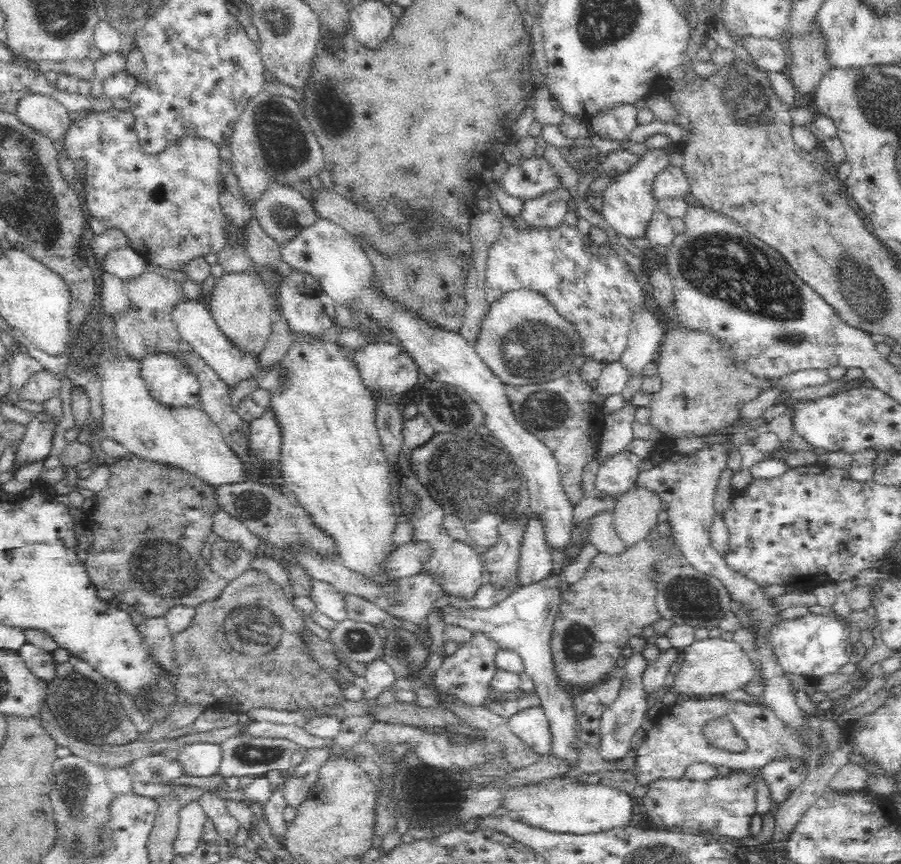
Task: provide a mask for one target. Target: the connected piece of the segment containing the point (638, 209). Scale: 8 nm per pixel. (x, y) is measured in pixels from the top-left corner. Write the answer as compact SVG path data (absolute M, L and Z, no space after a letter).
M672 143L664 149L646 151L634 166L613 177L604 189L600 214L610 226L616 229L618 235L630 239L644 237L644 228L648 226L653 212L657 209L658 200L653 193L654 179L662 169L668 166L671 153L679 153L677 143Z

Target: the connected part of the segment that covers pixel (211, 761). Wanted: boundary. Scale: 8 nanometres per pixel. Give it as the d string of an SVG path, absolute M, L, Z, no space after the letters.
M196 741L190 746L178 748L177 764L183 776L208 777L217 774L221 751L218 744L209 744L207 741Z

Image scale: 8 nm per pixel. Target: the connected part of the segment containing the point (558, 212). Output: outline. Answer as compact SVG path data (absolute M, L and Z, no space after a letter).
M560 186L542 196L525 200L520 213L530 227L554 228L564 223L570 200L570 192Z

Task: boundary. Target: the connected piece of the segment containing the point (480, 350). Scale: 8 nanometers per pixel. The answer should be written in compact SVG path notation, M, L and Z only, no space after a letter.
M530 290L508 292L487 309L474 350L506 386L534 384L534 378L558 372L564 362L580 355L580 336L552 310L548 300Z

